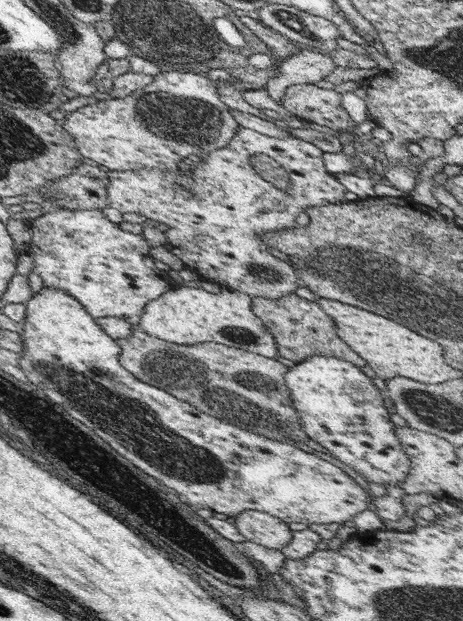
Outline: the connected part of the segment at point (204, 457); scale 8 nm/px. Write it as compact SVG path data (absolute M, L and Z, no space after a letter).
M43 288L37 293L32 294L31 299L25 303L26 317L22 324L23 335L21 336L24 342L23 351L20 353L19 367L22 368L26 374L29 382L38 386L45 394L59 406L75 418L93 429L97 436L101 437L107 444L110 444L120 455L123 455L127 460L130 460L138 469L141 469L146 475L153 476L155 480L159 480L165 487L170 488L179 496L183 498L188 504L193 504L197 510L207 508L212 512L219 512L219 514L226 514L230 520L235 518L237 514L245 512L245 510L259 510L259 512L267 512L271 516L275 516L287 524L291 522L302 522L303 524L350 524L354 520L357 513L363 512L369 508L370 497L369 492L365 491L351 476L347 475L341 468L329 463L326 460L313 455L312 453L299 450L292 444L285 442L278 442L271 440L265 436L260 436L257 433L247 432L247 430L239 428L234 423L227 424L227 421L207 416L207 413L200 411L197 407L193 407L183 401L173 393L169 393L165 389L155 387L137 379L131 372L128 372L121 366L118 358L121 354L121 347L115 342L115 339L107 335L97 324L97 321L85 311L85 307L79 303L73 296L69 296L67 292L63 292L59 288Z

